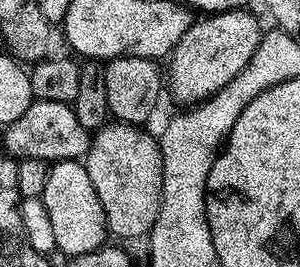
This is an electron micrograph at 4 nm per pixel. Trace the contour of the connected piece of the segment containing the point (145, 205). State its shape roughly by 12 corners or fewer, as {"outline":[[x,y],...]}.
{"outline":[[106,124],[84,157],[113,237],[150,234],[159,141]]}

